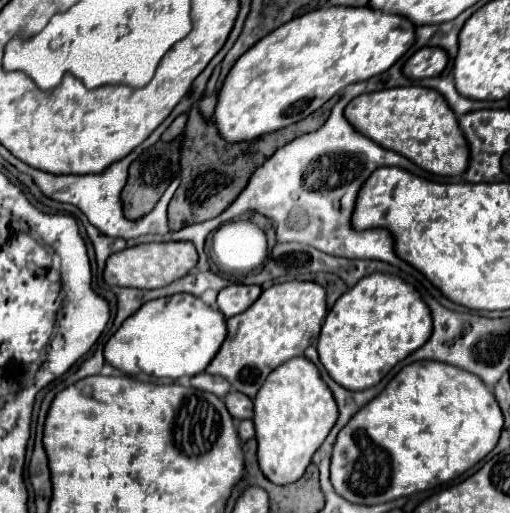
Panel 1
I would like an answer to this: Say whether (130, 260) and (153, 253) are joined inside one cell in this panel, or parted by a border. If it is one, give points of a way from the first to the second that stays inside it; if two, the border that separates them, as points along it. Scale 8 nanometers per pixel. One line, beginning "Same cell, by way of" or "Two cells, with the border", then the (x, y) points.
Same cell, by way of (141, 256)

